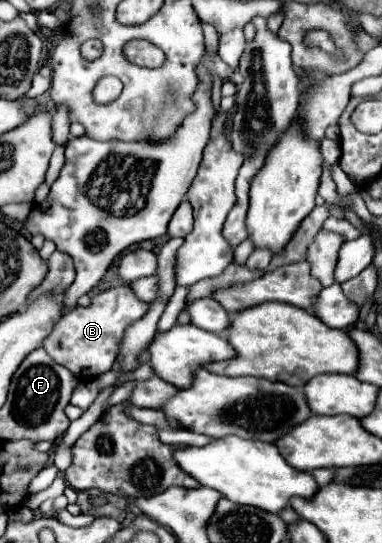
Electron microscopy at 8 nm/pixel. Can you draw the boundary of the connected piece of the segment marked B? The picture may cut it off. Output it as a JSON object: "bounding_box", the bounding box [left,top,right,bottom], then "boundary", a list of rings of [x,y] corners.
{"bounding_box":[44,285,150,379],"boundary":[[[128,285],[108,289],[96,295],[90,307],[74,307],[70,313],[66,313],[58,321],[52,335],[44,341],[44,349],[58,365],[72,371],[76,379],[94,379],[112,369],[118,355],[118,343],[122,343],[122,331],[126,331],[134,319],[146,315],[148,307],[150,303],[142,303]]]}

